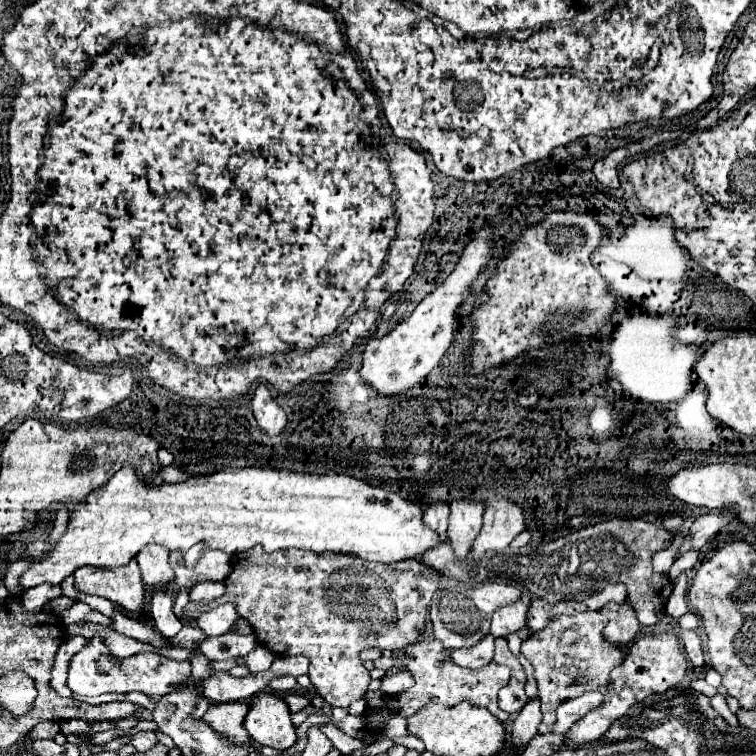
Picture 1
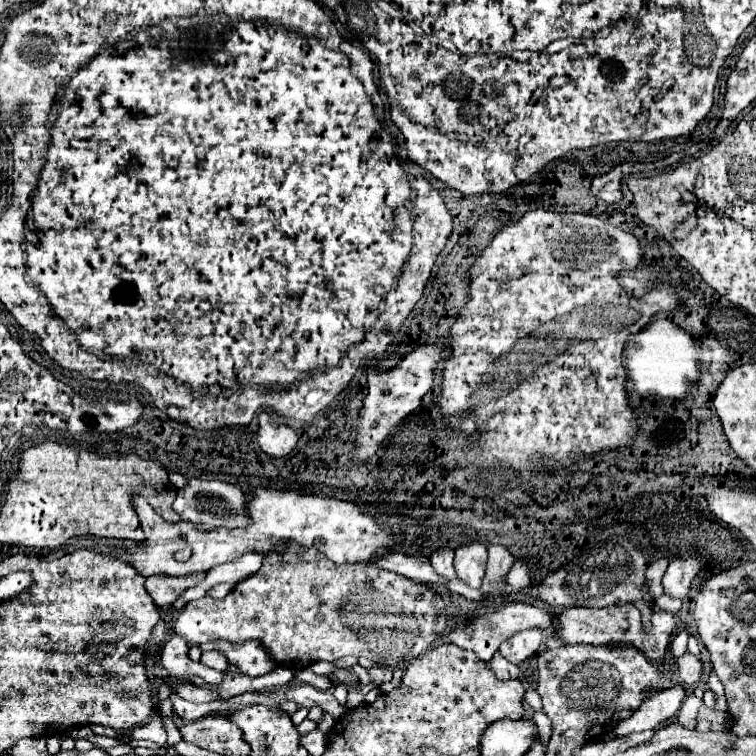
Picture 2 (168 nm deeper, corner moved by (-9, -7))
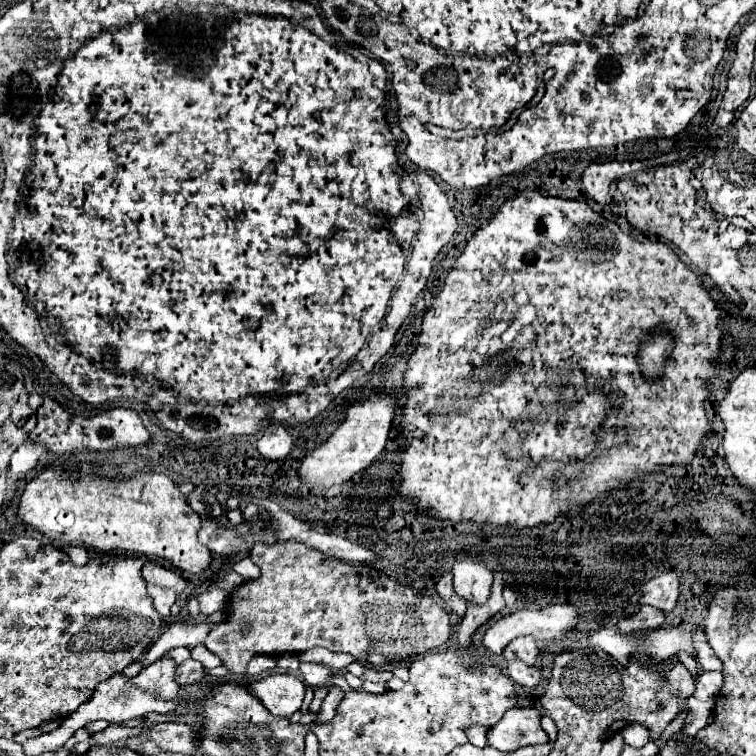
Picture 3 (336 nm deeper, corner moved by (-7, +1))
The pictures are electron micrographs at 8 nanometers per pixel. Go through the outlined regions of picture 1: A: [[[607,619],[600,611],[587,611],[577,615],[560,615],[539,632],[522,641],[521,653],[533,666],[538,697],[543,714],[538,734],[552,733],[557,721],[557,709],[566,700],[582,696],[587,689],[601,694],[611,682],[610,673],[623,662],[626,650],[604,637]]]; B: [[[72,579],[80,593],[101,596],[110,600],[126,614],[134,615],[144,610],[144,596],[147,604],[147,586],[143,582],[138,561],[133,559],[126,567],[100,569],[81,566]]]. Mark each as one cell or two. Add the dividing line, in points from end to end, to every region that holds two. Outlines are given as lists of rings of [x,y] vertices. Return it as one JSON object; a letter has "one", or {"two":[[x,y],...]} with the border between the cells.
{"A":"one","B":"one"}

